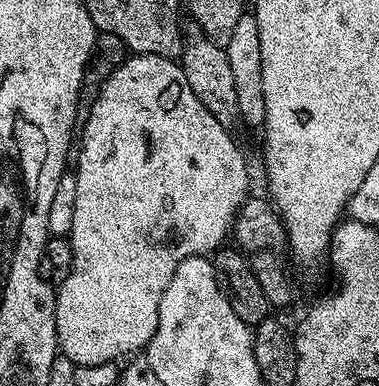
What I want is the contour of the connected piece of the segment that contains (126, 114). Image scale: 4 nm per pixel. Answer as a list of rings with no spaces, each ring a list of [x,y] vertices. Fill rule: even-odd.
[[[132,54],[123,60],[114,71],[106,76],[107,79],[97,91],[97,98],[91,105],[89,113],[89,121],[81,129],[83,135],[83,144],[79,147],[79,168],[74,168],[76,177],[76,200],[73,204],[73,223],[69,234],[71,241],[71,272],[63,279],[63,284],[58,284],[55,292],[55,324],[57,325],[57,337],[59,338],[59,351],[65,357],[69,357],[75,362],[76,367],[88,367],[89,365],[101,365],[102,363],[115,363],[119,361],[122,355],[127,355],[130,351],[142,352],[146,348],[147,343],[153,337],[153,333],[157,329],[157,317],[161,309],[161,297],[165,293],[165,289],[169,285],[169,281],[173,281],[173,273],[177,269],[177,265],[181,265],[181,261],[185,261],[191,255],[210,256],[212,253],[220,250],[224,246],[223,238],[228,238],[229,232],[232,230],[235,214],[239,211],[241,204],[249,198],[247,191],[247,163],[243,160],[243,155],[239,152],[237,144],[231,140],[232,132],[228,128],[221,125],[221,121],[217,121],[217,117],[213,117],[213,113],[209,113],[209,109],[205,109],[205,105],[201,105],[201,101],[197,101],[197,93],[193,93],[193,89],[189,89],[189,81],[185,81],[185,73],[182,66],[178,62],[174,63],[174,58],[165,55],[137,55]]]

